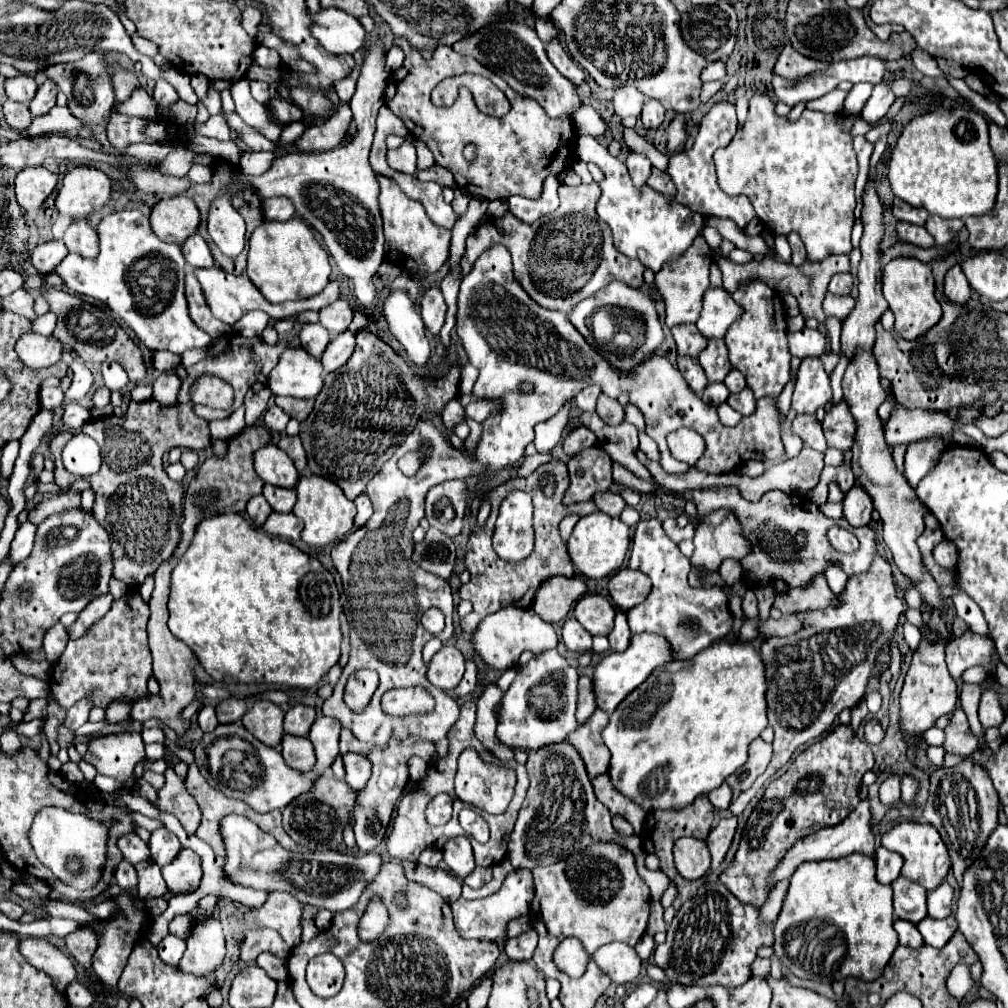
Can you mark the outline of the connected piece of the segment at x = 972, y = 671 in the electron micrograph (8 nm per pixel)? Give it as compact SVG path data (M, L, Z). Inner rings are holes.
M982 666L972 667L967 669L963 675L962 680L966 683L983 684L987 678L987 673Z

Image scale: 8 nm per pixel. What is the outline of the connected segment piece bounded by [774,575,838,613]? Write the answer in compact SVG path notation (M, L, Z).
M824 575L812 579L812 583L806 589L792 589L788 593L778 593L774 599L774 607L780 609L782 613L800 613L808 609L822 609L828 605L838 605L838 603Z

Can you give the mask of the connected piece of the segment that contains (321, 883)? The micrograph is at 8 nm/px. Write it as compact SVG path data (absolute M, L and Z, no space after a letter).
M228 815L228 819L222 819L220 823L220 833L224 837L228 855L226 855L226 873L234 883L240 883L244 887L252 889L262 889L262 891L286 891L292 893L300 903L314 905L318 909L326 911L346 911L354 903L358 903L362 891L376 879L382 867L382 857L378 853L364 853L364 855L342 855L338 851L330 853L292 853L286 851L278 841L274 841L272 835L264 833L256 823L242 815Z

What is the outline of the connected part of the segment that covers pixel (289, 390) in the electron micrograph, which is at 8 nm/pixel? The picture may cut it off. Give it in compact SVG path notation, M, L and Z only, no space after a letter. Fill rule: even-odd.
M286 349L270 373L268 385L274 395L312 399L324 385L322 363L312 355L306 355L302 349Z

